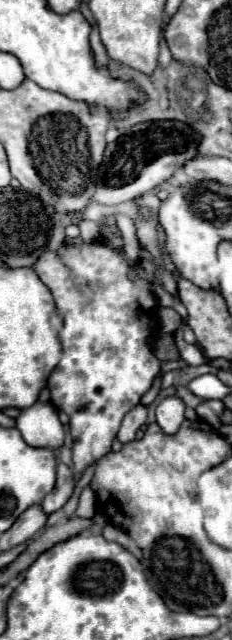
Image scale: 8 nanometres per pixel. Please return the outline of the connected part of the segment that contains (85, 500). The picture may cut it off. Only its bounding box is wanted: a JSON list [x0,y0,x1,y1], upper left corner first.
[73,486,95,518]

